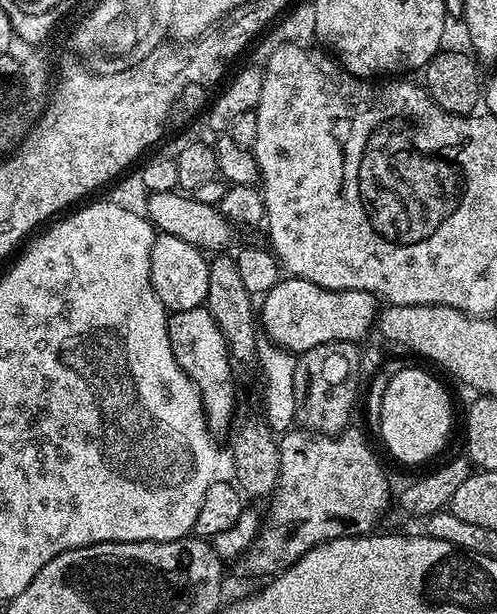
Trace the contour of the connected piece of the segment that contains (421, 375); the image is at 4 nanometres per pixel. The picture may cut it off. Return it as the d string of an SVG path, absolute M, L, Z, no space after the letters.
M404 366L396 375L390 377L388 390L384 390L384 402L380 406L380 422L376 432L382 435L386 448L402 464L422 464L430 460L446 444L450 436L450 419L454 412L450 409L450 396L446 388L430 372L422 368Z

